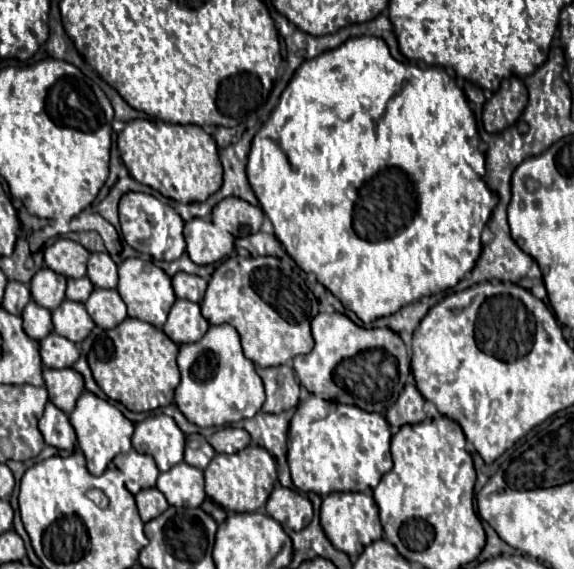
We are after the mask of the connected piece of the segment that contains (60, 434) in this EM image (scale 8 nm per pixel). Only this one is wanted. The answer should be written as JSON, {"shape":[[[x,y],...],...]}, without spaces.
{"shape":[[[47,403],[43,417],[39,419],[39,431],[47,445],[71,451],[75,447],[75,429],[69,423],[67,413]]]}

